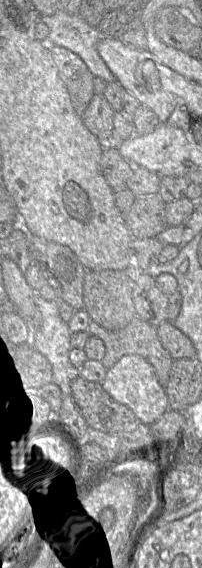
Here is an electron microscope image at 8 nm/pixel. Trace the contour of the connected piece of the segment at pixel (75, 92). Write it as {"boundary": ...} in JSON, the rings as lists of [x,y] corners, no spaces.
{"boundary":[[[49,46],[58,75],[70,95],[73,108],[82,118],[94,96],[94,75],[83,60],[66,48]]]}

